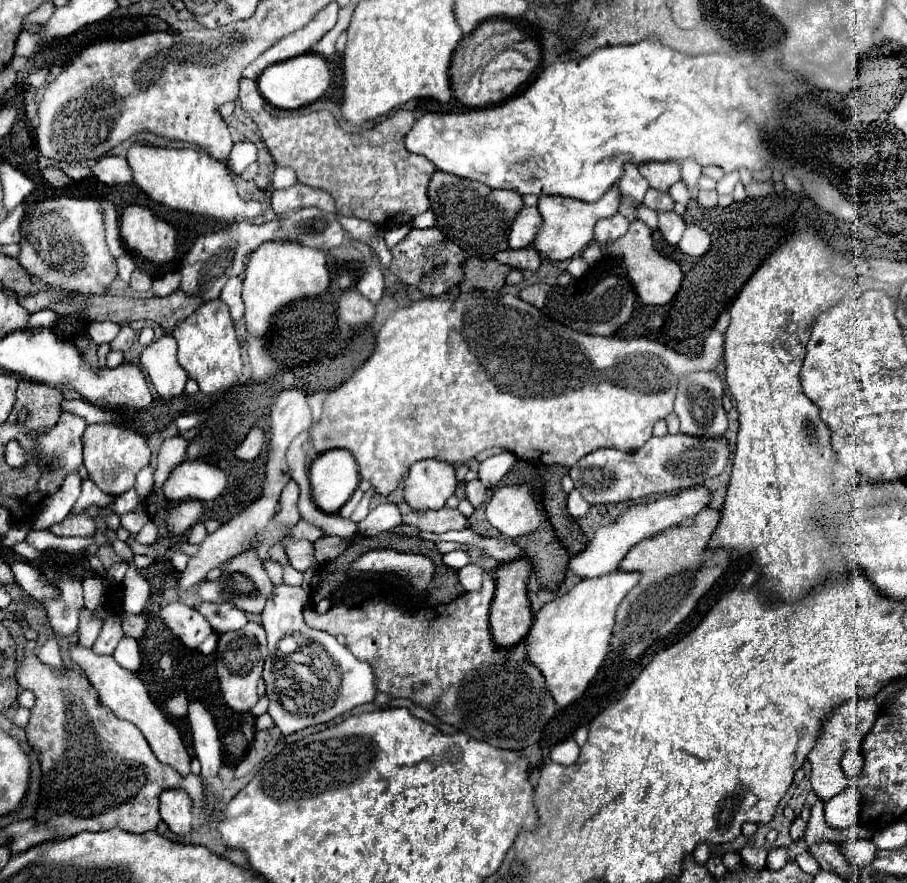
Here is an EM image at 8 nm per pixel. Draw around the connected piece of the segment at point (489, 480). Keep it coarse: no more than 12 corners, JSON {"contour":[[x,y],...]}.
{"contour":[[510,452],[494,454],[480,464],[478,478],[498,488],[514,464]]}

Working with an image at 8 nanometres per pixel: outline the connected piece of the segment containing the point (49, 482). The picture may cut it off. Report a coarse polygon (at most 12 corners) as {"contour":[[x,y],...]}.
{"contour":[[62,412],[58,424],[36,438],[50,470],[38,484],[44,496],[82,464],[86,420]]}

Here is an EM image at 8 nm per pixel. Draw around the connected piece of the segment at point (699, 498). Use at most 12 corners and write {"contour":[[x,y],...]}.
{"contour":[[712,490],[630,506],[570,560],[580,578],[618,570],[638,542],[696,516]]}

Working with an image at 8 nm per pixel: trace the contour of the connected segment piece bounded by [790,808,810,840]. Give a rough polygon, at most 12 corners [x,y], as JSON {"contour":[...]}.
{"contour":[[810,810],[802,814],[792,822],[790,836],[798,840],[804,836],[808,826]]}

